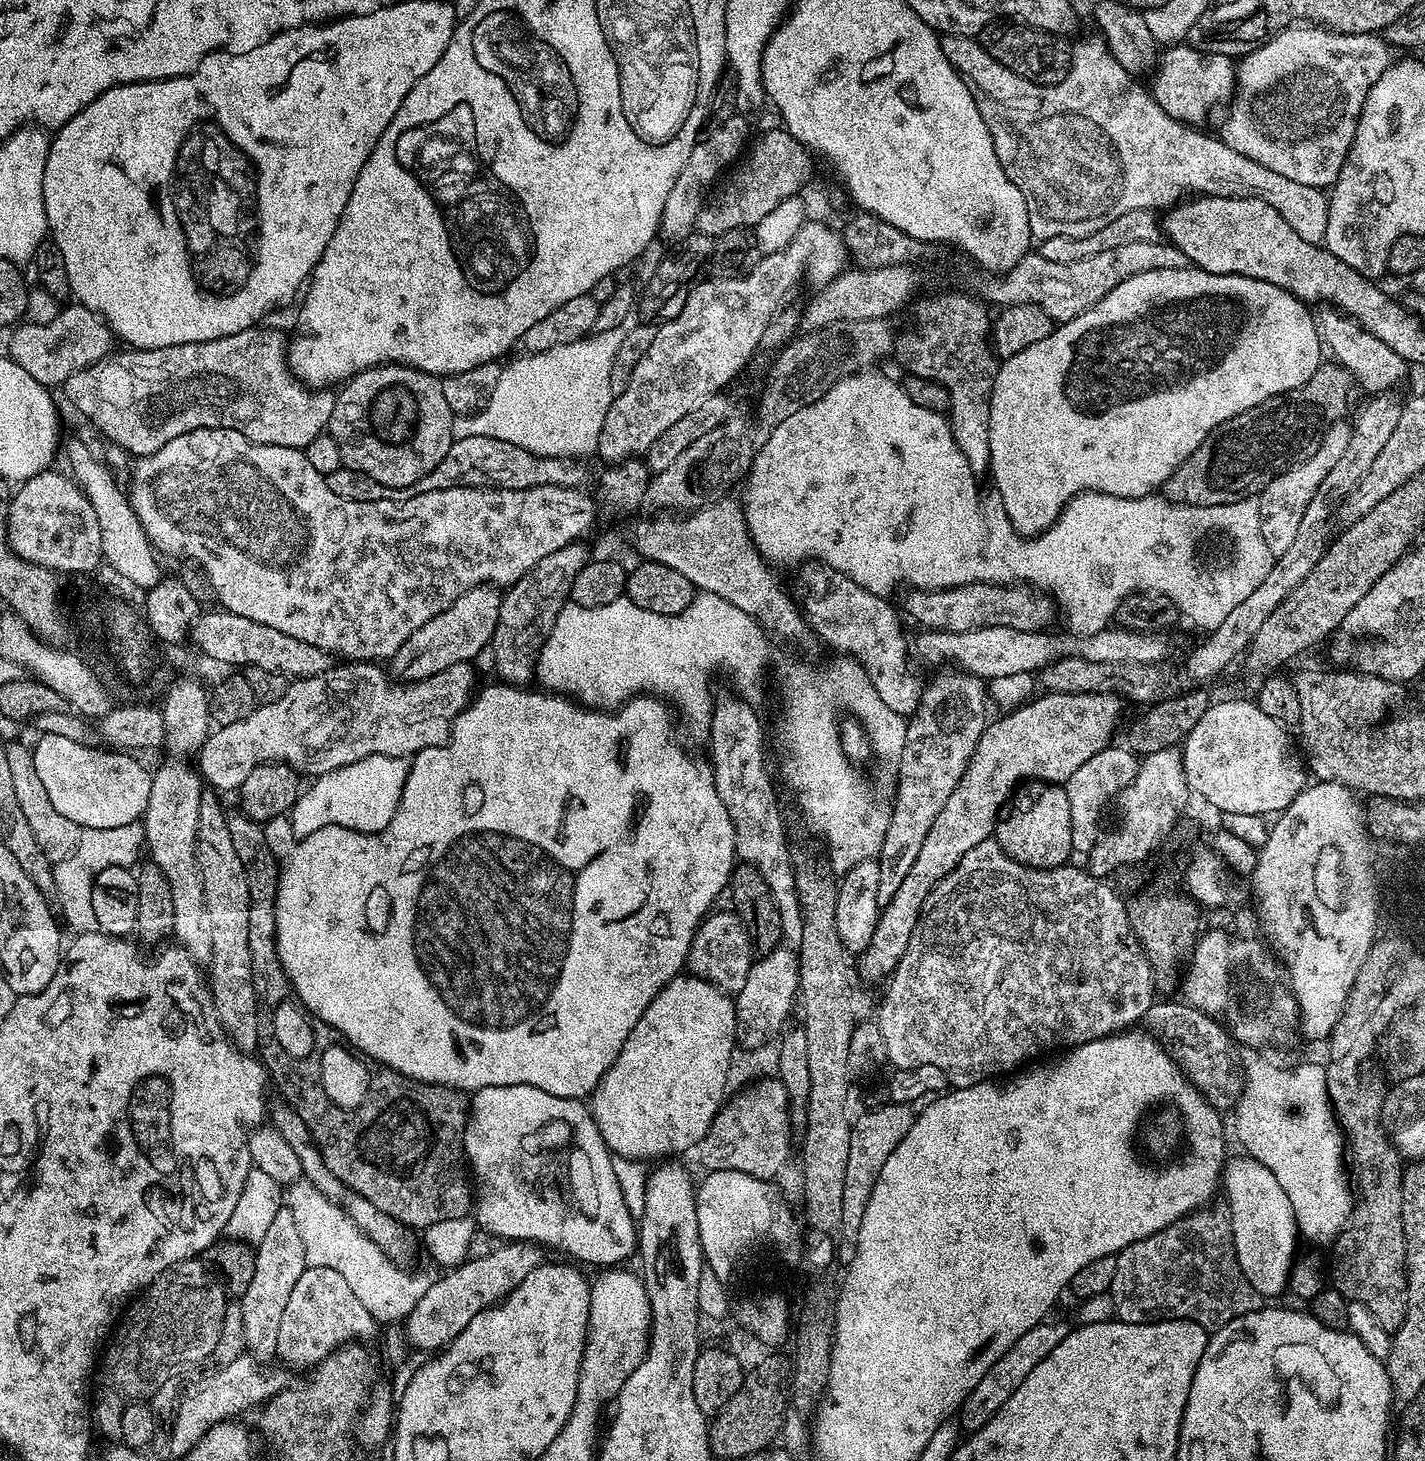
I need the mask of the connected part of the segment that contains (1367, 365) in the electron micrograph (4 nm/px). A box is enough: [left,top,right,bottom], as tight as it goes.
[1315,303,1405,394]

